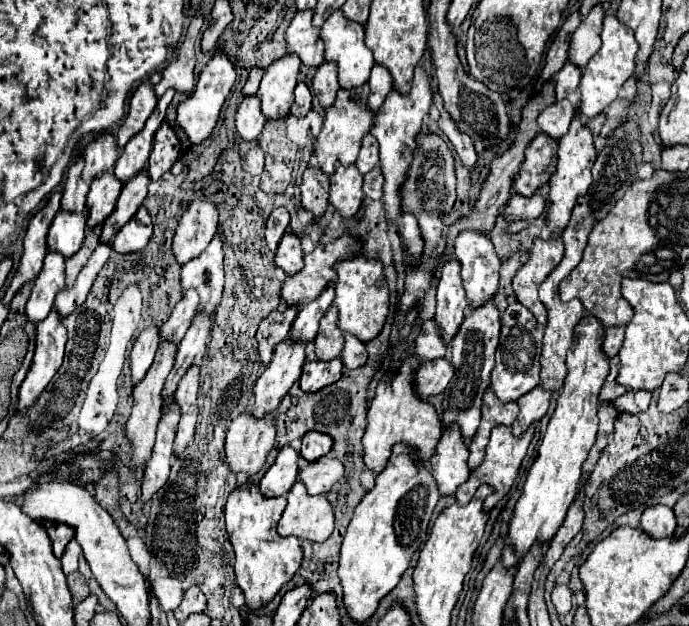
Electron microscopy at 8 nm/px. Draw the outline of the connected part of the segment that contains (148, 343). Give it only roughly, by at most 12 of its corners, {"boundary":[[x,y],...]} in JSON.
{"boundary":[[158,326],[146,328],[130,352],[134,384],[146,376],[154,360]]}

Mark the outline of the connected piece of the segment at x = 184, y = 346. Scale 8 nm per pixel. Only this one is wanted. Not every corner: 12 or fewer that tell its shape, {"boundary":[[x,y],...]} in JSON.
{"boundary":[[196,314],[178,344],[176,366],[164,384],[164,398],[176,390],[194,358],[206,352],[214,316]]}

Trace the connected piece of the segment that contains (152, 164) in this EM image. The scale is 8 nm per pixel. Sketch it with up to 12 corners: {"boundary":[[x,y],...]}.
{"boundary":[[164,122],[154,134],[148,174],[160,180],[178,160],[180,142]]}

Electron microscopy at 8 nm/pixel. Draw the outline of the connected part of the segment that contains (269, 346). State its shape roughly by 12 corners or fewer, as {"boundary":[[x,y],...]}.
{"boundary":[[296,306],[274,310],[260,322],[256,340],[264,364],[290,334]]}

